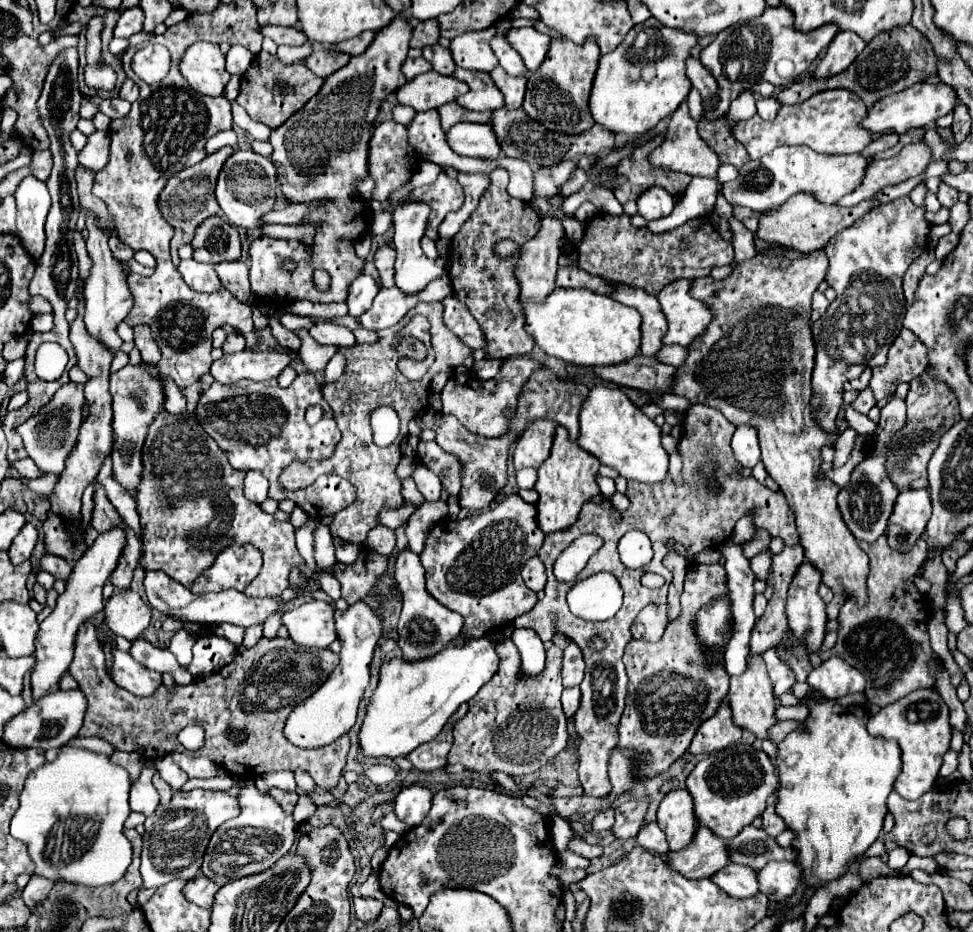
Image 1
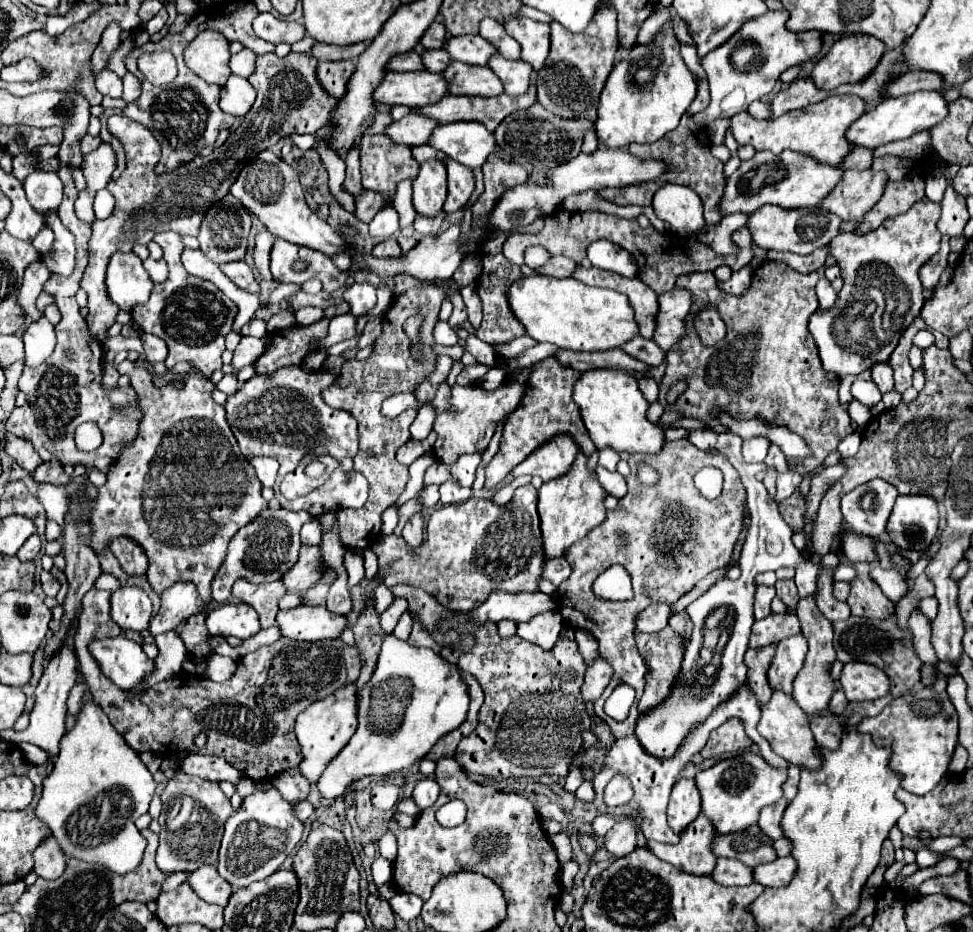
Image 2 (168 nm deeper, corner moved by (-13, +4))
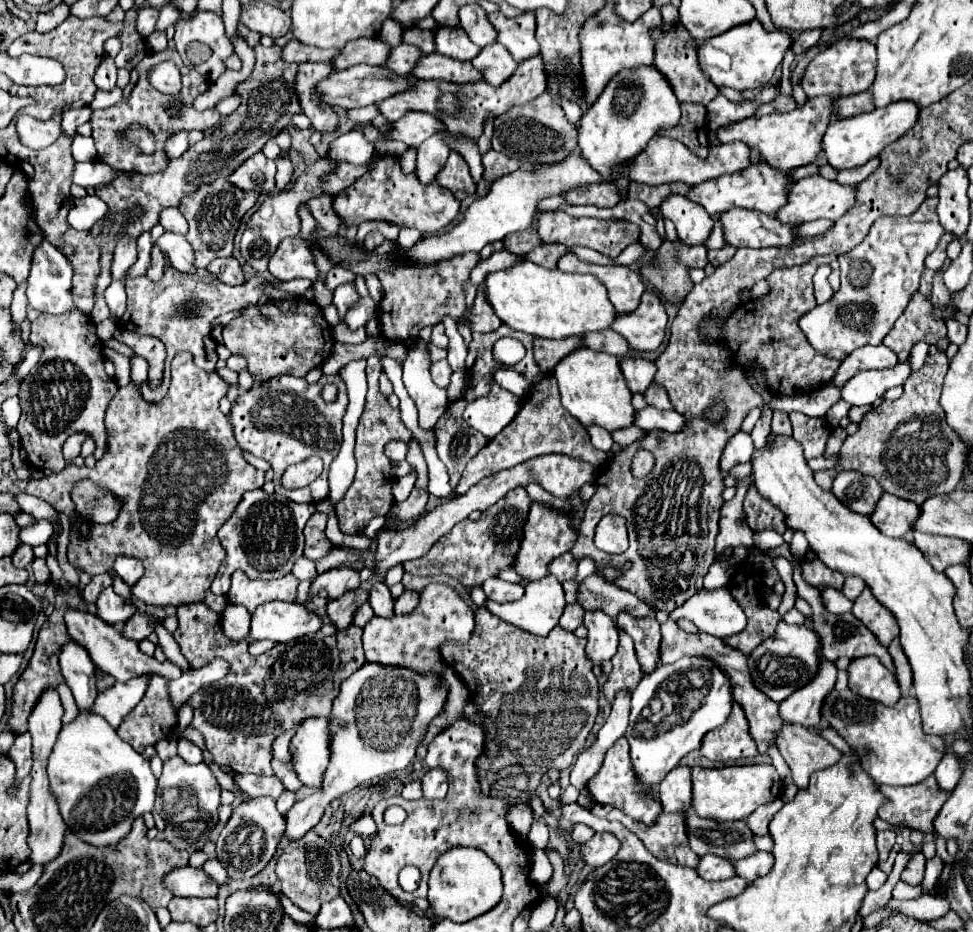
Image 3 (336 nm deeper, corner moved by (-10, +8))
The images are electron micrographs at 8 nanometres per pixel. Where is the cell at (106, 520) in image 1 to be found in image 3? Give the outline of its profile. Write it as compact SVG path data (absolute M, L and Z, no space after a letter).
M119 556L115 560L115 572L129 584L133 586L141 576L143 576L143 564L141 560L135 560L135 558L127 558L127 556Z

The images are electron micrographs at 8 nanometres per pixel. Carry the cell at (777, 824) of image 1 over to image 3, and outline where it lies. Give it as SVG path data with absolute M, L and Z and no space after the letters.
M775 798L775 800L763 804L763 808L755 810L755 812L747 818L747 826L751 828L751 832L753 832L755 836L769 834L769 822L771 822L771 818L783 808L783 804L785 804L785 802L783 802L781 798Z

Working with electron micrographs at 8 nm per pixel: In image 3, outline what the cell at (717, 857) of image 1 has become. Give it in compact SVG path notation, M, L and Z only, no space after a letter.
M595 804L591 808L591 812L599 818L605 818L605 820L617 820L621 822L625 828L629 828L633 834L637 834L641 838L641 842L645 844L645 848L657 856L659 860L663 862L669 862L669 864L679 864L679 866L689 866L689 868L695 868L695 864L699 864L699 856L695 856L695 852L691 852L691 846L689 846L689 840L687 840L687 824L685 824L685 816L683 814L661 814L655 822L655 826L643 826L641 822L629 818L627 814L623 814L621 810L613 808L613 806L601 806L601 804Z

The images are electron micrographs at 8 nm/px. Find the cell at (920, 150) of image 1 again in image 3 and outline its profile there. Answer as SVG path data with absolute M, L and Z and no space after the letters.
M819 174L797 180L789 188L789 202L777 212L777 218L783 222L811 222L819 218L839 220L847 210L851 210L851 204L855 204L855 186L843 186L835 180L827 180Z

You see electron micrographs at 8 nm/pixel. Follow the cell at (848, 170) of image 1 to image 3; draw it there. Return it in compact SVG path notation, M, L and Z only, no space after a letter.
M759 160L757 164L751 164L751 168L743 168L743 172L735 172L735 176L719 176L719 180L707 180L703 184L693 186L687 198L701 204L711 216L723 214L737 206L753 208L765 214L775 214L777 208L783 208L783 204L787 204L787 192L791 184L791 172L771 168L771 164Z

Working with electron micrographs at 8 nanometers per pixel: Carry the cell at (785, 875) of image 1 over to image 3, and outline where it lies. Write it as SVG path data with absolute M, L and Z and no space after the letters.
M755 852L753 856L735 862L735 870L741 878L753 882L761 876L767 876L767 872L771 872L771 864L775 864L775 858L769 852Z

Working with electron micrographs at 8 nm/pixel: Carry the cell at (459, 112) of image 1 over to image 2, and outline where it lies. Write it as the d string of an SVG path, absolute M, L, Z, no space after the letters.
M534 80L530 82L530 88L526 94L520 96L510 96L510 94L498 94L498 96L454 96L454 94L446 94L440 102L432 104L432 106L424 106L420 108L420 116L424 118L432 118L438 124L448 124L448 122L480 122L488 128L488 132L494 132L496 126L512 112L516 110L524 110L530 108L536 102L536 86Z

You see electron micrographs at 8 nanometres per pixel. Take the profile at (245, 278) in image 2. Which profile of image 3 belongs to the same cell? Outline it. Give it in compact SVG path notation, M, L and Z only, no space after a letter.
M215 258L215 260L207 266L207 270L213 272L213 274L217 274L219 280L223 280L225 284L231 284L231 286L245 284L245 276L243 276L241 264L239 264L239 260L235 260L235 258Z

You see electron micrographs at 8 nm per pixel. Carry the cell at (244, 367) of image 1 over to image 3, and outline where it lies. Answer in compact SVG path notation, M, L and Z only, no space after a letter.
M359 298L357 304L353 304L347 314L341 318L341 322L349 328L349 330L357 330L361 326L365 326L379 310L379 304L373 298Z

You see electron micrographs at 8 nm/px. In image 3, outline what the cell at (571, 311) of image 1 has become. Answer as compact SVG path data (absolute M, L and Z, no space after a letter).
M529 260L501 272L493 272L485 278L487 300L495 314L513 330L521 330L541 338L561 340L567 336L585 336L587 332L599 332L611 326L617 312L611 304L607 290L595 276L565 274L559 270L547 270Z

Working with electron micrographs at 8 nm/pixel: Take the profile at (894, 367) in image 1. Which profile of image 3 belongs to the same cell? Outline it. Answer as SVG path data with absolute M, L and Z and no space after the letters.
M915 292L907 310L901 314L899 322L895 322L893 330L885 336L883 344L891 346L899 360L905 360L909 356L909 350L915 342L925 340L927 344L937 344L947 334L945 322L933 320L929 312L931 298Z

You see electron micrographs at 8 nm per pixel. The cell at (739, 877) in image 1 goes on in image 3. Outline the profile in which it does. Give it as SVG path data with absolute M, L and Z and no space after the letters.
M707 854L701 858L699 866L697 866L697 874L703 880L727 880L731 876L735 876L735 866L729 860L723 860L715 854Z

